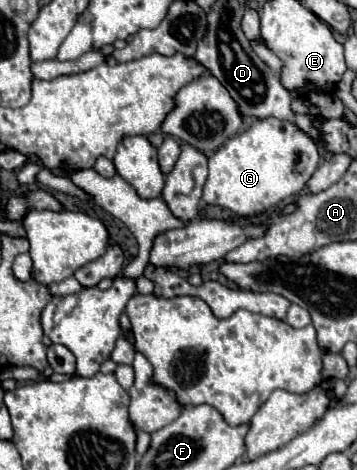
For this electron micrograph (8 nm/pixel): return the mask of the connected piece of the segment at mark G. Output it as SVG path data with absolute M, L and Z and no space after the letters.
M263 118L245 132L231 138L209 158L209 176L203 186L203 200L219 204L241 216L253 216L281 206L303 192L319 166L319 148L313 138L293 122Z

